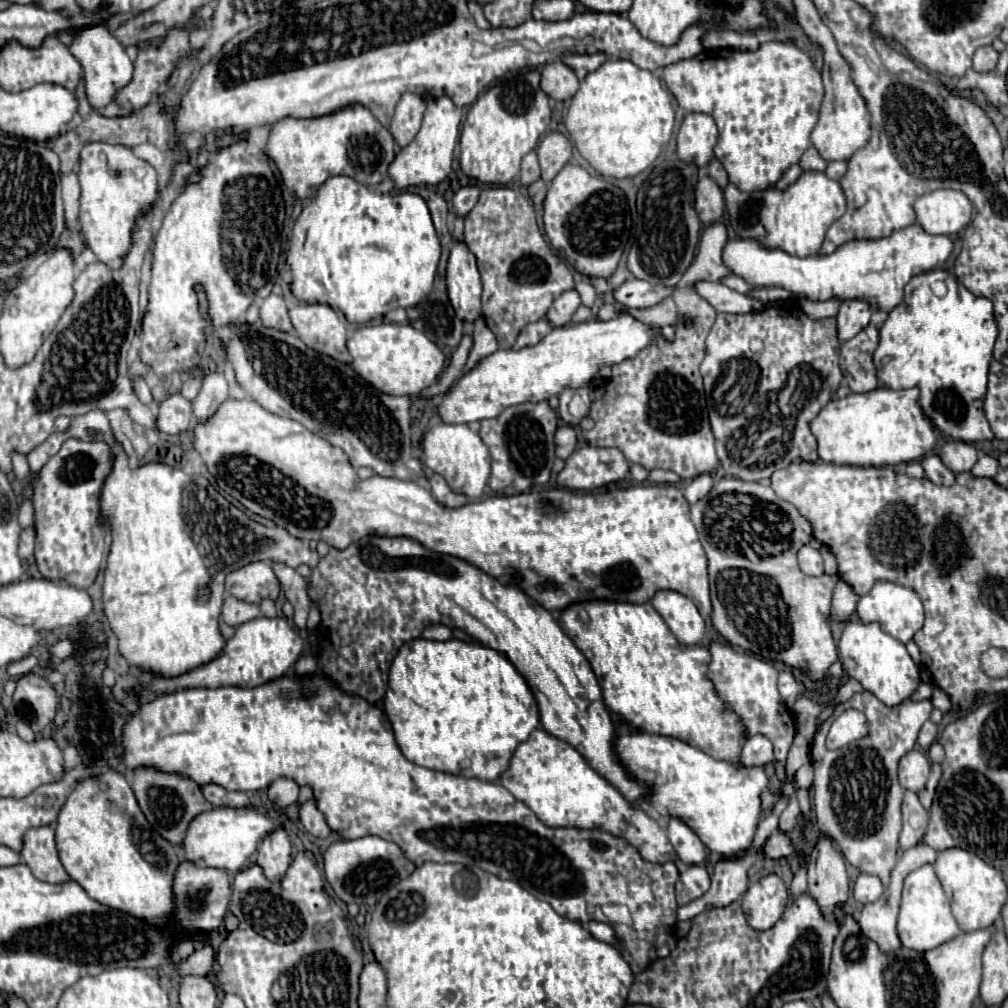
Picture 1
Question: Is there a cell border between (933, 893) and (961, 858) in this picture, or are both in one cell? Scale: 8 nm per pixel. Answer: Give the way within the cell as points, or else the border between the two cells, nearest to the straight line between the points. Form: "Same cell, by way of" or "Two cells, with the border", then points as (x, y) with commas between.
Two cells, with the border (934, 864), (935, 873), (943, 886), (943, 891), (949, 900), (951, 911), (962, 932)

